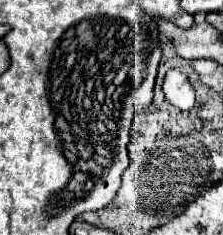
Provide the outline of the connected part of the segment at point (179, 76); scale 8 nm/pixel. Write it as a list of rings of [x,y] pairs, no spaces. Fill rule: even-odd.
[[[173,69],[165,75],[163,93],[165,93],[165,99],[181,111],[189,111],[195,105],[195,91],[193,91],[187,75],[179,69]]]

